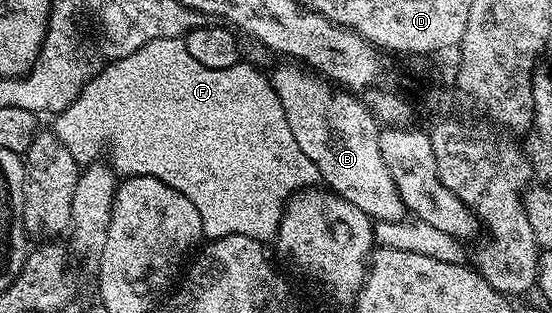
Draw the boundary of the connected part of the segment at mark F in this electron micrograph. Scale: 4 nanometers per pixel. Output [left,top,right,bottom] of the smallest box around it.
[52,38,319,241]

